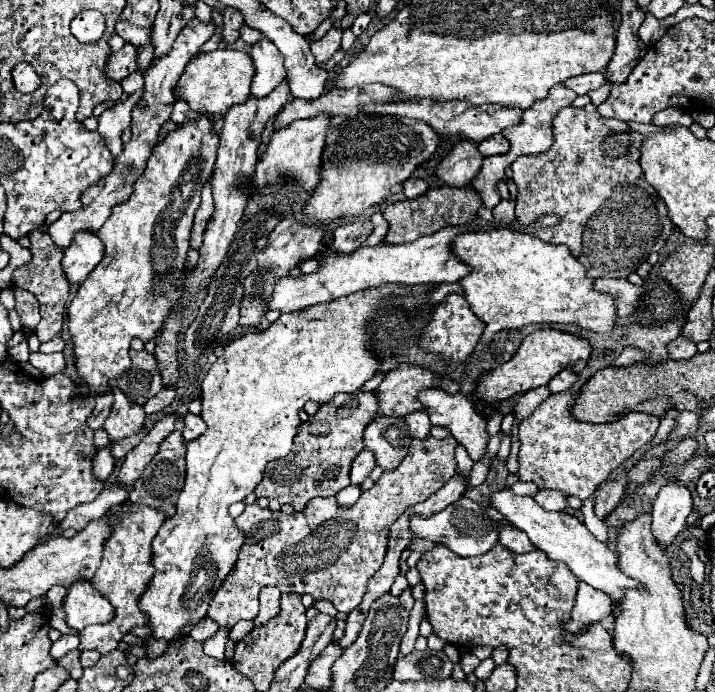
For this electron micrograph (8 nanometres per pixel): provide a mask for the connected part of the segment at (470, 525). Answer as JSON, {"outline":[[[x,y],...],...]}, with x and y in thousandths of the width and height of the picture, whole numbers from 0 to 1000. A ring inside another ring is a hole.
{"outline":[[[645,717],[636,728],[628,728],[622,737],[611,740],[608,746],[586,746],[586,743],[575,743],[572,746],[572,763],[578,769],[578,775],[586,775],[586,777],[597,777],[603,783],[617,783],[622,786],[625,792],[631,792],[636,801],[642,803],[670,803],[676,798],[681,798],[690,786],[695,786],[695,754],[687,751],[676,734]]]}

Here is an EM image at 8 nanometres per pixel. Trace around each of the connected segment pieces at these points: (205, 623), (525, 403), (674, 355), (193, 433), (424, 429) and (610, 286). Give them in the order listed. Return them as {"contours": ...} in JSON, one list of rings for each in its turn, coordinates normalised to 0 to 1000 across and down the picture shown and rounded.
{"contours":[[[[284,893],[284,896],[264,913],[264,919],[267,919],[270,925],[276,925],[276,928],[284,928],[284,925],[295,922],[303,910],[306,910],[306,905],[301,905],[295,893]]],[[[754,558],[754,561],[748,561],[748,564],[740,564],[740,566],[729,569],[729,575],[726,575],[723,584],[720,584],[720,598],[723,598],[723,604],[731,607],[731,604],[743,601],[743,598],[748,595],[748,590],[751,590],[762,575],[768,575],[768,572],[771,572],[771,564],[768,564],[765,558]]],[[[950,486],[950,488],[944,488],[944,491],[941,491],[941,494],[933,500],[933,506],[936,506],[936,517],[938,517],[938,520],[966,517],[966,514],[972,514],[972,512],[975,512],[972,494],[961,491],[958,486]]],[[[262,595],[256,607],[259,607],[259,618],[256,618],[256,633],[259,633],[259,636],[270,636],[270,633],[276,633],[278,627],[287,624],[287,607],[284,607],[278,598]]],[[[583,592],[583,595],[575,595],[575,598],[569,598],[564,607],[566,607],[575,630],[583,630],[583,633],[589,633],[589,636],[600,630],[603,610],[600,610],[600,601],[597,601],[594,592],[589,592],[589,595],[586,595],[586,592]]],[[[832,402],[829,416],[841,425],[860,428],[860,448],[869,460],[880,460],[888,454],[894,428],[899,422],[897,413],[880,410],[874,402]]]]}

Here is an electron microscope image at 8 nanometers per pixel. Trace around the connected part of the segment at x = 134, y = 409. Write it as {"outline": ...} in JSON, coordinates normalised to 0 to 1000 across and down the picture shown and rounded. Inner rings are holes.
{"outline":[[[164,558],[155,561],[155,569],[161,572],[161,581],[158,581],[152,604],[144,613],[152,633],[166,636],[166,633],[178,633],[178,630],[192,627],[203,610],[200,587],[186,584]]]}

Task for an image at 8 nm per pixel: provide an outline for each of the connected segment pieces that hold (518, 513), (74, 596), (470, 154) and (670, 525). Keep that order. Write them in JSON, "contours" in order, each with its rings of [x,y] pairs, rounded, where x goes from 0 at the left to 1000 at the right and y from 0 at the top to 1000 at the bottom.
{"contours":[[[[701,705],[684,717],[684,725],[692,737],[698,737],[717,760],[731,766],[740,780],[759,795],[771,809],[793,815],[793,821],[807,832],[807,838],[821,841],[824,847],[852,858],[860,870],[869,870],[874,850],[894,847],[891,838],[883,838],[863,821],[863,803],[849,792],[849,786],[838,783],[815,754],[810,754],[801,743],[793,740],[765,740],[759,737],[743,717],[723,717],[715,705]]],[[[127,838],[102,844],[91,861],[88,879],[94,884],[94,902],[110,913],[124,902],[147,902],[161,890],[161,879],[155,879],[155,870],[130,850]]],[[[648,202],[617,231],[611,240],[611,254],[628,269],[653,269],[673,234],[676,225],[670,223],[667,208]]],[[[936,691],[930,702],[924,702],[919,723],[913,728],[913,772],[916,777],[936,789],[941,783],[941,777],[958,763],[958,751],[969,737],[969,723],[966,723],[966,711],[961,708],[961,702],[955,697],[950,697],[950,691]]]]}

